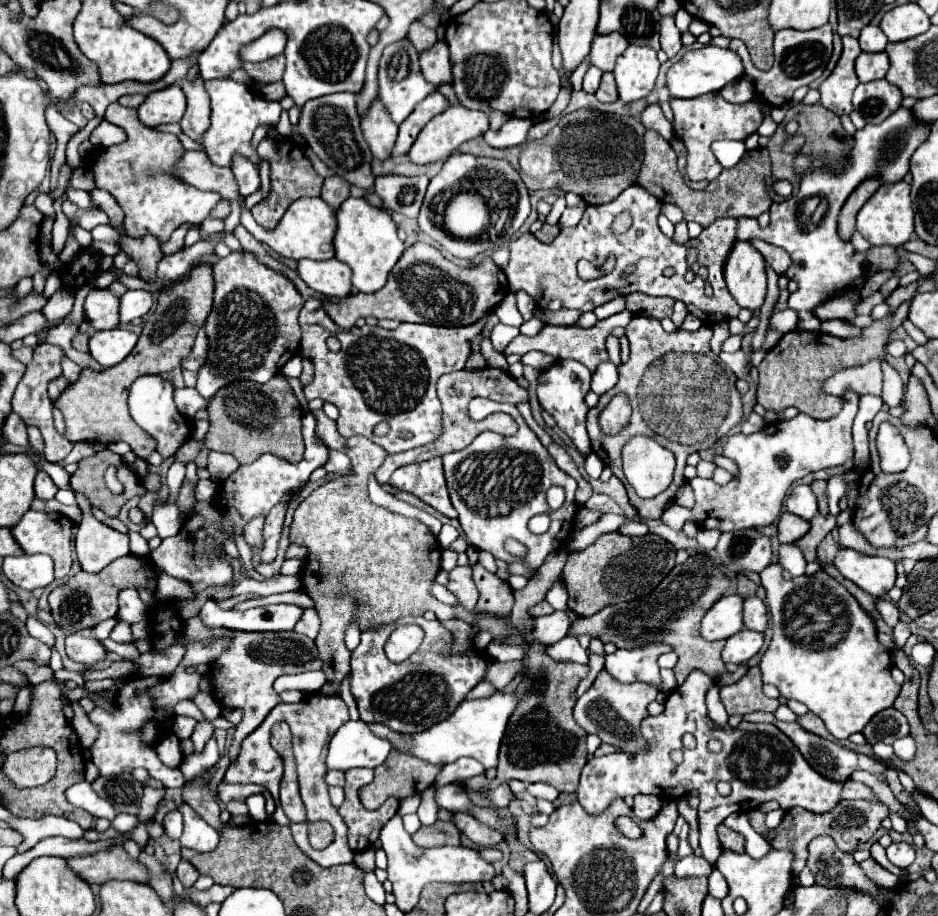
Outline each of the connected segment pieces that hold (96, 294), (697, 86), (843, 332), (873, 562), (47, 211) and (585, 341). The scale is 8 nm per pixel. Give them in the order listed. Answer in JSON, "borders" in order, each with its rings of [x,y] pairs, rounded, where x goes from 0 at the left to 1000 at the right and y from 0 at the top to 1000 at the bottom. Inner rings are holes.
{"borders":[[[[101,314],[91,325],[91,347],[103,360],[127,356],[127,323],[114,314]]],[[[749,50],[745,55],[735,55],[730,61],[717,70],[711,79],[709,94],[713,96],[715,107],[743,107],[756,100],[767,100],[773,92],[786,87],[792,83],[792,72],[786,59],[777,52],[764,52],[764,50]]],[[[889,348],[875,353],[875,361],[894,369],[906,369],[918,365],[919,360],[903,354],[900,349]]],[[[897,598],[890,607],[892,622],[918,644],[941,651],[954,640],[954,614],[939,607],[920,607],[912,600]]],[[[43,211],[38,216],[36,224],[49,237],[59,239],[60,234],[57,227],[57,219],[51,212]]],[[[656,343],[656,345],[649,345],[645,349],[639,349],[632,358],[619,358],[619,356],[587,356],[583,354],[572,367],[568,369],[562,369],[562,367],[551,367],[538,382],[538,389],[543,386],[562,386],[566,382],[572,382],[572,384],[581,384],[581,386],[587,386],[590,391],[613,391],[613,393],[619,393],[630,406],[636,404],[636,400],[645,393],[649,393],[647,389],[647,382],[645,382],[645,369],[651,365],[651,360],[656,356],[662,356],[662,343]]]]}

